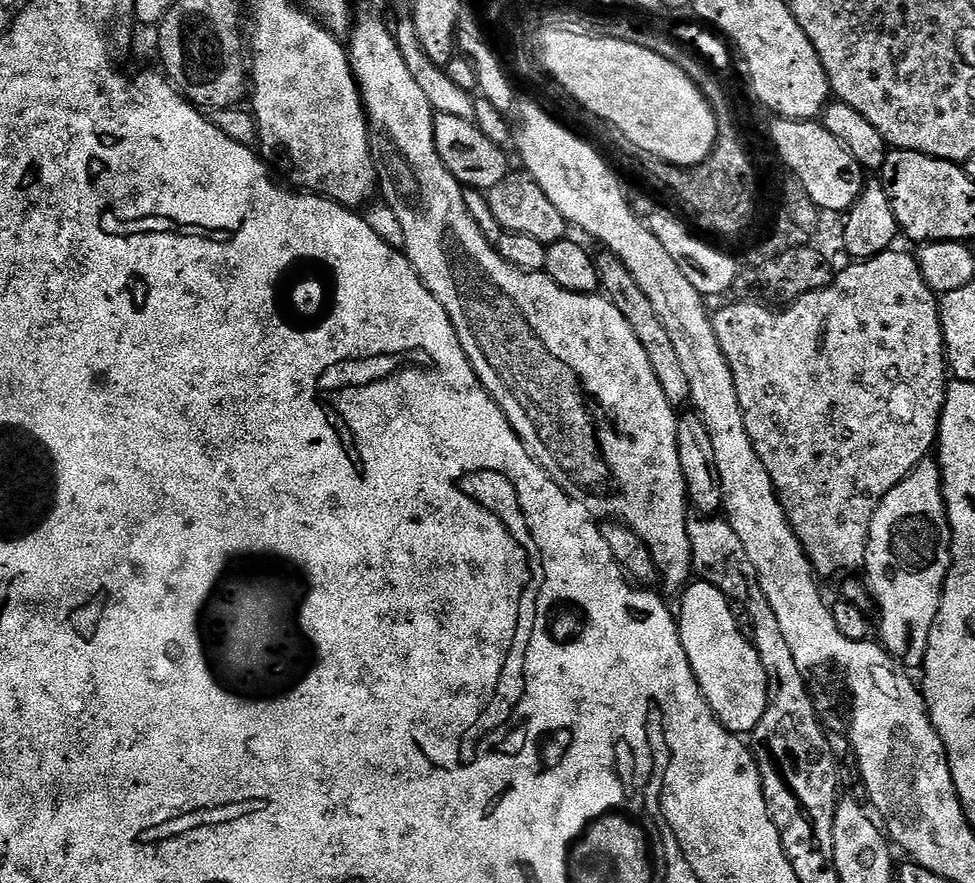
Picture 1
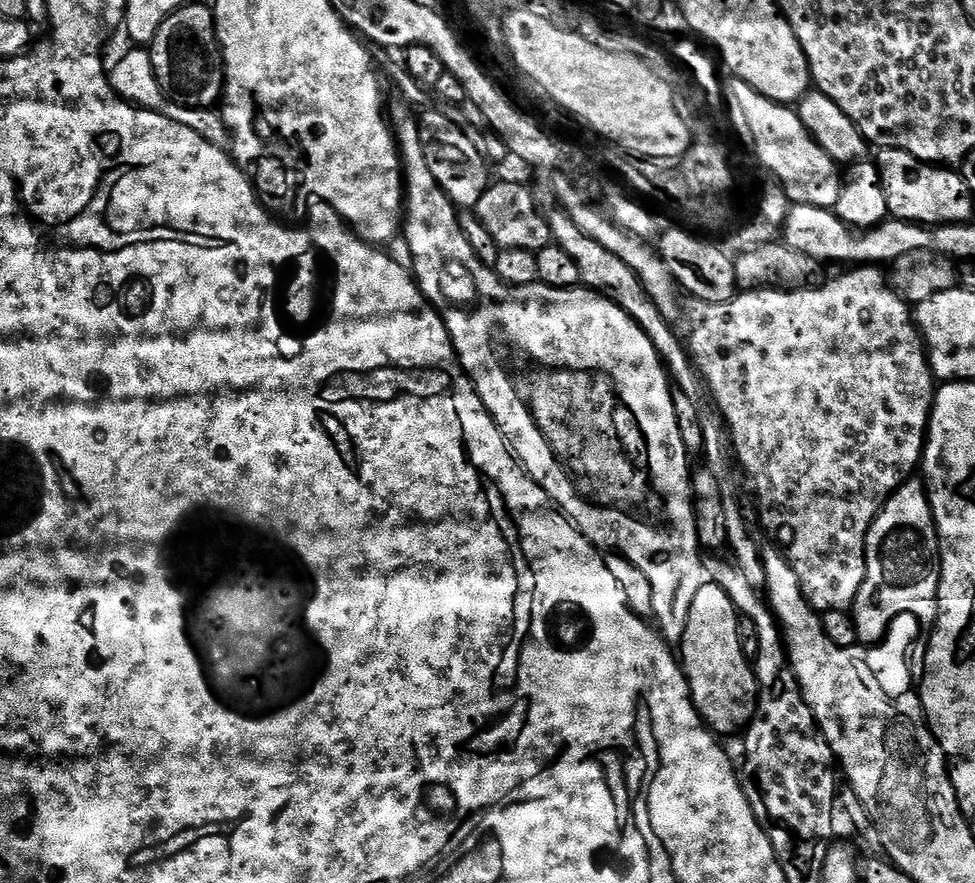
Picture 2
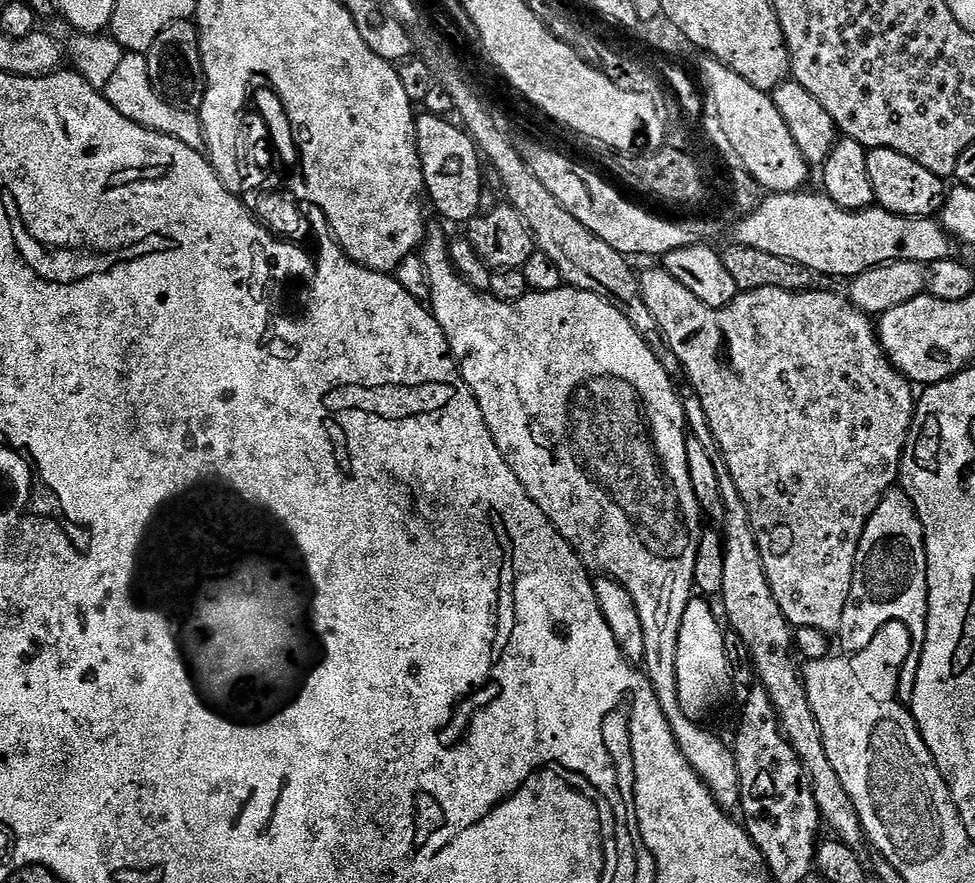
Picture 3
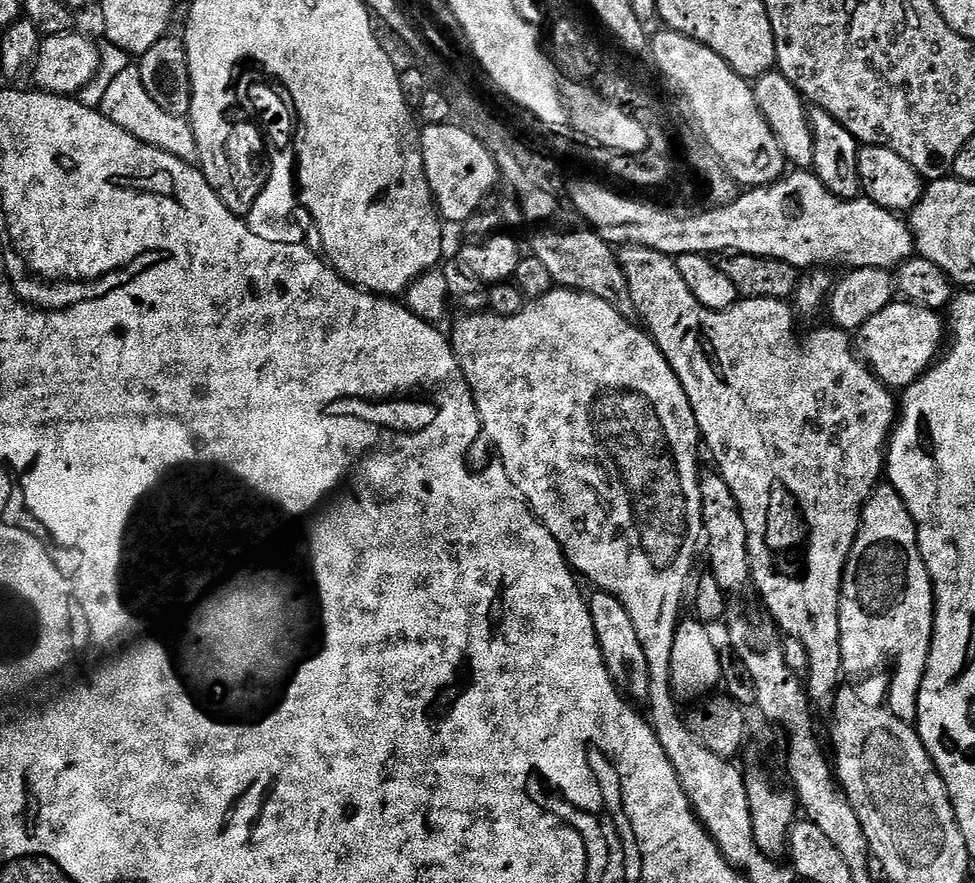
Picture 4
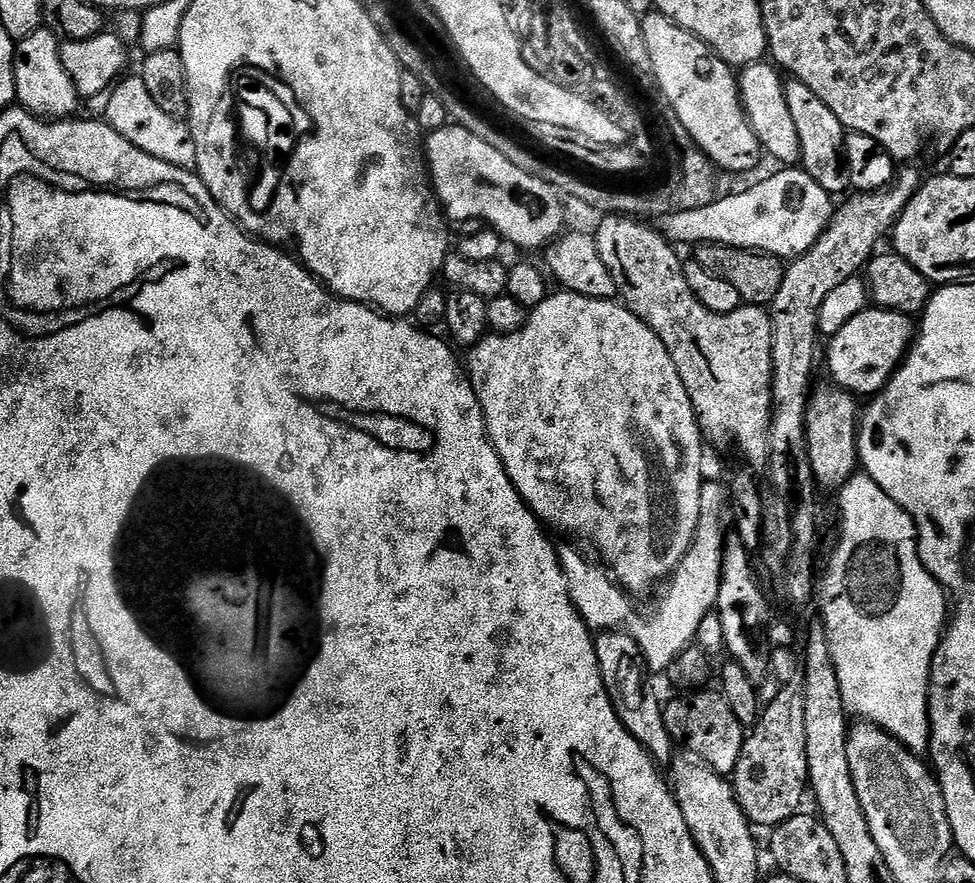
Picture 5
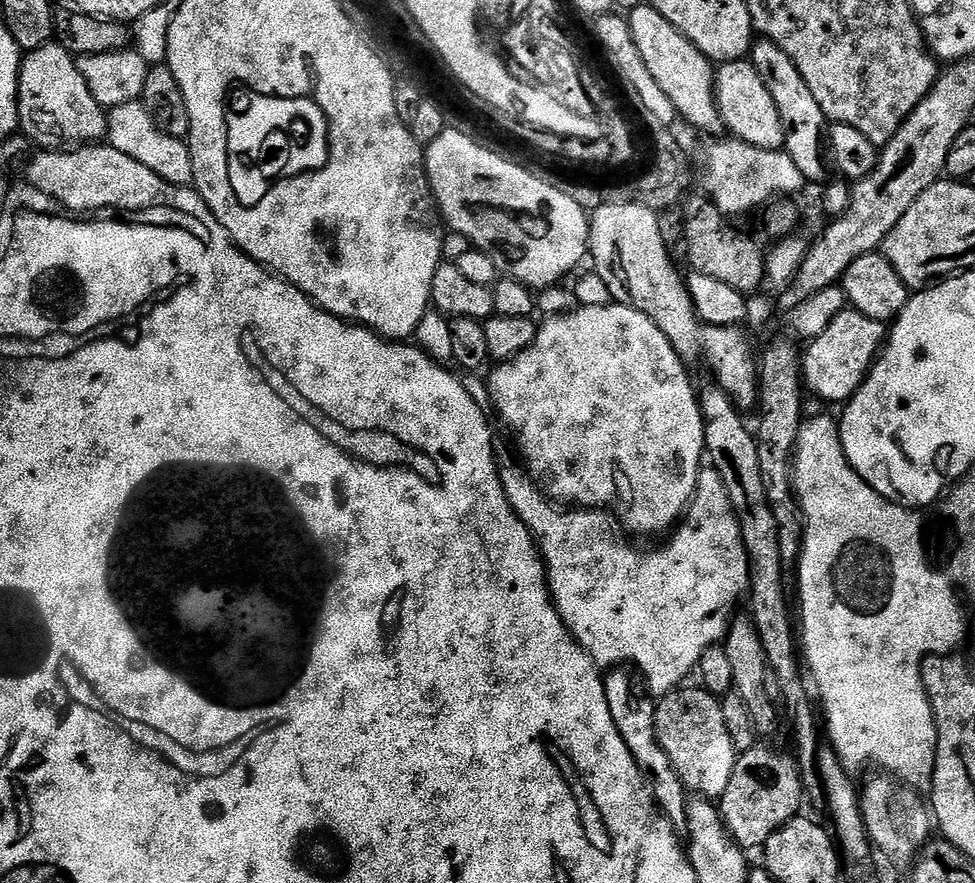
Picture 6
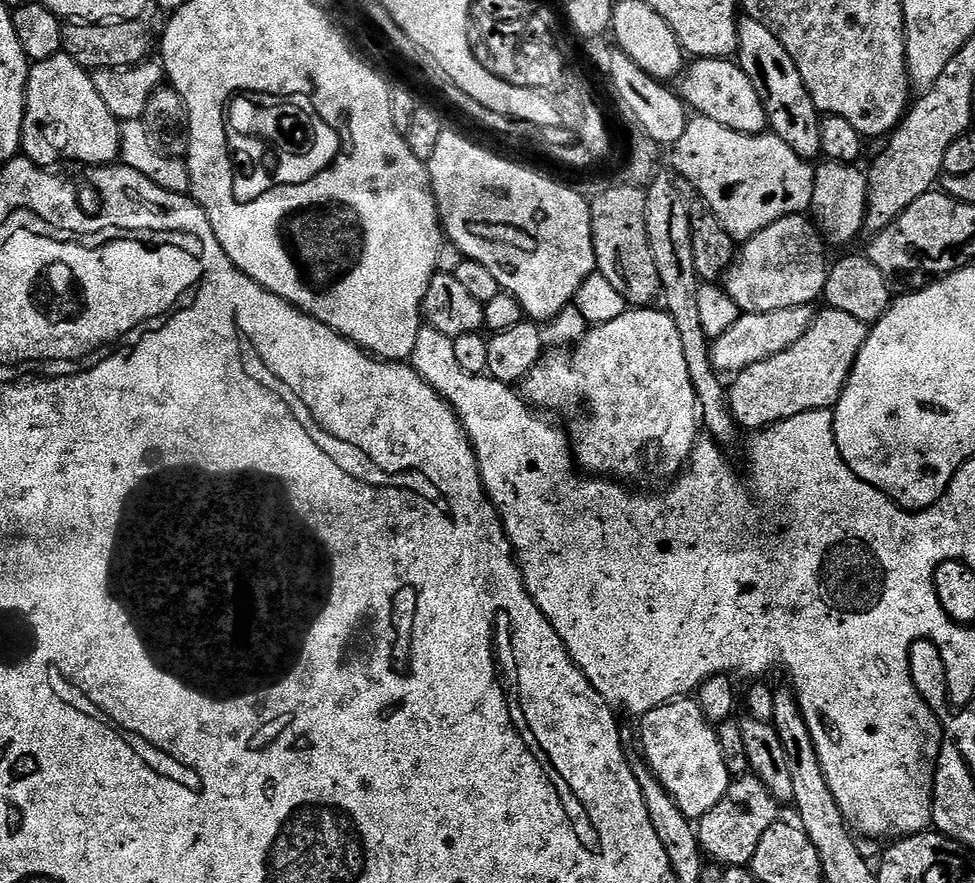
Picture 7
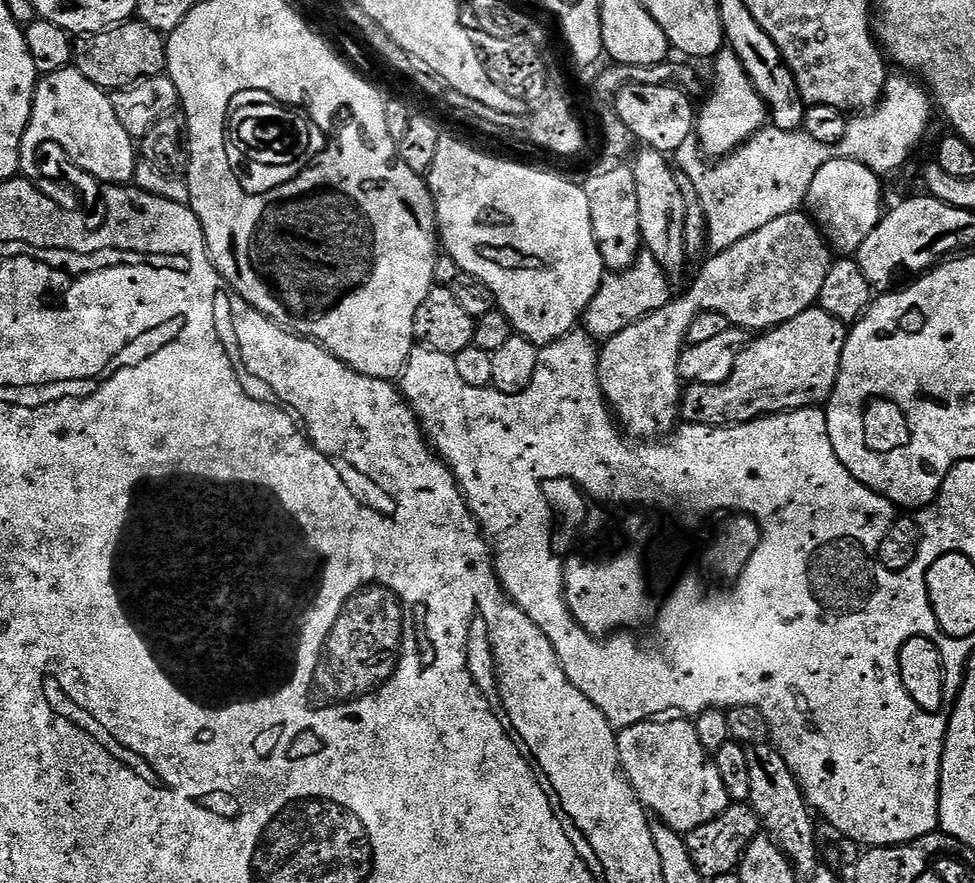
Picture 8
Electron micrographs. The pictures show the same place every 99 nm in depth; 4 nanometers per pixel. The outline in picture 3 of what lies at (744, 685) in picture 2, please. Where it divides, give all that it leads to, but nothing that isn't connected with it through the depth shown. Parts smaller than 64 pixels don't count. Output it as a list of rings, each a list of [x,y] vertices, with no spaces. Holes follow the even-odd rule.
[[[694,598],[686,606],[686,614],[682,614],[682,626],[678,634],[678,698],[682,710],[692,720],[699,721],[700,716],[707,714],[711,708],[716,708],[724,700],[728,687],[733,687],[732,676],[728,670],[726,650],[724,649],[725,629],[720,629],[716,616],[712,613],[709,601],[704,598]]]

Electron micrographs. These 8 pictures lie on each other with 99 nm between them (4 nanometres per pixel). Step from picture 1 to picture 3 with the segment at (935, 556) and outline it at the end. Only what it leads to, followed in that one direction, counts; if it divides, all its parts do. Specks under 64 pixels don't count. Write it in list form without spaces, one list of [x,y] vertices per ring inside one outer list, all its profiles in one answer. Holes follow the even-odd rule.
[[[902,490],[886,493],[878,510],[874,510],[870,522],[866,522],[866,530],[862,534],[862,542],[858,546],[854,578],[850,586],[850,598],[838,633],[838,639],[844,643],[843,651],[848,654],[860,652],[866,646],[870,646],[870,642],[874,642],[874,638],[880,633],[882,626],[895,620],[904,623],[909,628],[913,645],[923,645],[928,625],[927,569],[922,522],[918,518],[910,498]]]

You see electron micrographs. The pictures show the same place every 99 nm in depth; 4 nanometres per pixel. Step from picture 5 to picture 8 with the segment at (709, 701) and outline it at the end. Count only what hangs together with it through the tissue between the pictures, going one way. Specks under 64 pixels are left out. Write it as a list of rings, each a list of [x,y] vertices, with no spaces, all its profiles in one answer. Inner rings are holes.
[[[653,718],[616,733],[618,758],[641,804],[674,831],[687,834],[709,823],[730,805],[715,759],[698,740],[695,723],[680,718]]]

